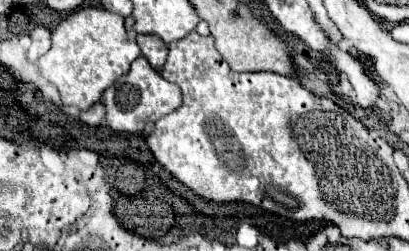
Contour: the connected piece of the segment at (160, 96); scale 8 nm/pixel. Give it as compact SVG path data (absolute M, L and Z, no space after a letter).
M139 56L131 64L129 74L121 76L109 90L105 90L103 100L105 100L105 108L107 108L105 120L113 132L139 134L147 126L155 124L161 116L173 112L177 104L181 104L181 90L175 84L167 82L157 70L153 70L149 66L149 62L143 56Z

